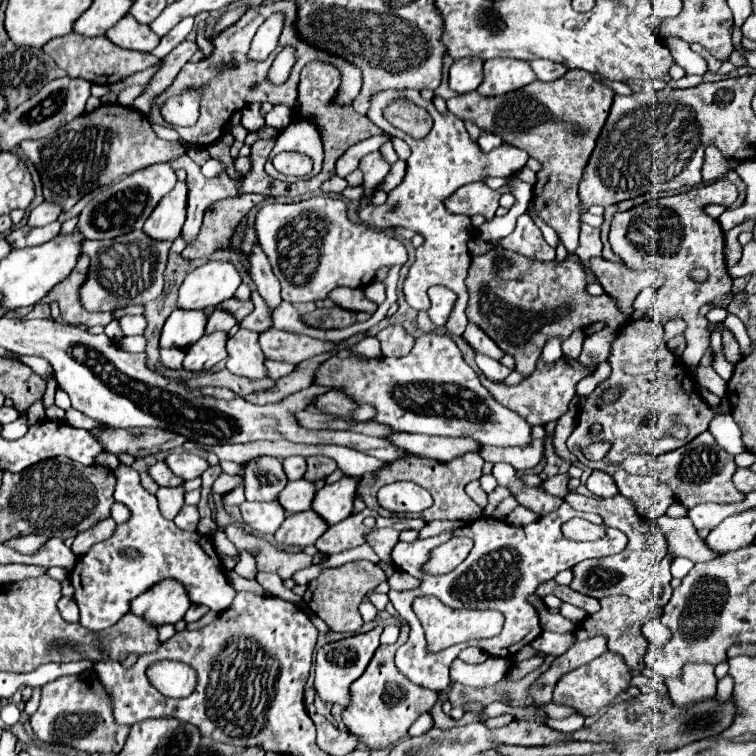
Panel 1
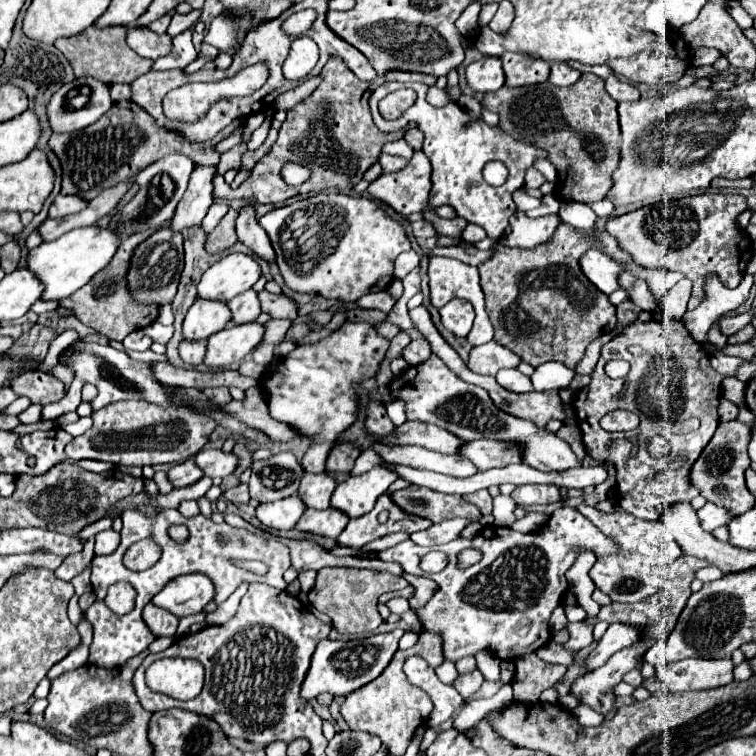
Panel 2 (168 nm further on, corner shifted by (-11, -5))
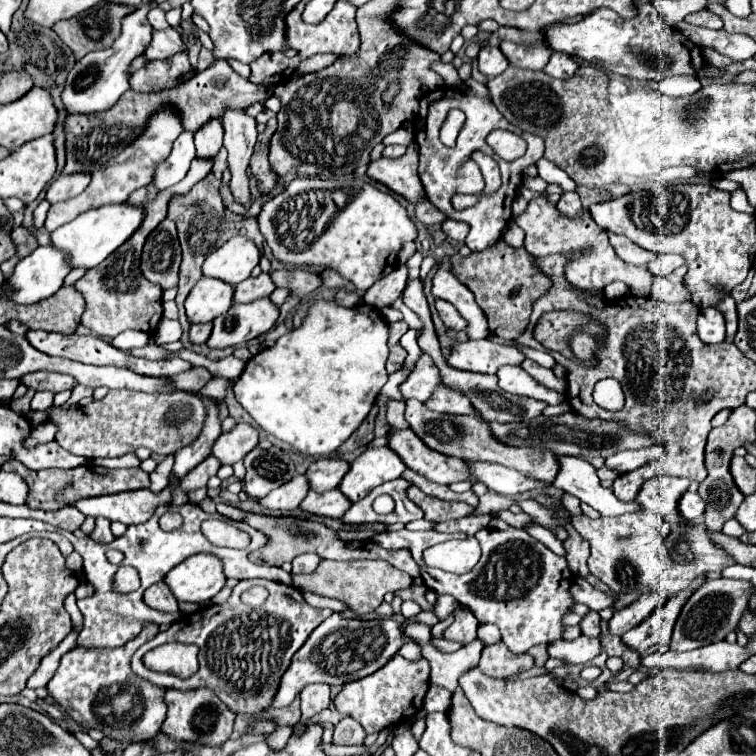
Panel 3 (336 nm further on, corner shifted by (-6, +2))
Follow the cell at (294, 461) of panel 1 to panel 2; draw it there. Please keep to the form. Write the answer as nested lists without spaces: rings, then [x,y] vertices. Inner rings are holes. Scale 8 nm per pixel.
[[[345,321],[325,339],[297,345],[281,361],[265,369],[259,379],[259,387],[267,397],[269,415],[275,421],[295,429],[297,437],[311,439],[311,445],[303,457],[305,471],[325,471],[325,461],[339,435],[359,417],[359,385],[377,375],[387,347],[389,339],[381,337],[373,325]]]

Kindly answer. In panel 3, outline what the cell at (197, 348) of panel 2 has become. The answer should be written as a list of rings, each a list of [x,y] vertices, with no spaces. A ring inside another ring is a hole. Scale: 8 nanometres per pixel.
[[[212,324],[190,326],[190,334],[188,334],[188,338],[190,338],[190,342],[192,342],[192,344],[204,344],[204,342],[208,340],[210,332],[212,332]]]

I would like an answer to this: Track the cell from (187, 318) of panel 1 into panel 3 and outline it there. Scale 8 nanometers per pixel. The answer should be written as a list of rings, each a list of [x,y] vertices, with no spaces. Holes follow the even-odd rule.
[[[202,278],[190,290],[186,298],[186,316],[190,324],[206,324],[214,322],[220,314],[232,306],[234,288],[226,282],[218,282],[216,278]]]

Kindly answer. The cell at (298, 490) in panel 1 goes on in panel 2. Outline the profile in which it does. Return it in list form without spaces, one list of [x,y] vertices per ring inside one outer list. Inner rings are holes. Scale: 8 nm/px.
[[[305,473],[297,495],[305,501],[307,507],[327,509],[335,487],[337,481],[329,473]]]

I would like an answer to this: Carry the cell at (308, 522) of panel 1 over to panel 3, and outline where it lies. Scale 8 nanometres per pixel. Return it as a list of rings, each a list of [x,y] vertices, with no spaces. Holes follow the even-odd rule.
[[[334,488],[326,494],[318,494],[314,490],[308,492],[308,496],[302,500],[300,508],[304,512],[316,514],[316,516],[328,516],[328,518],[342,518],[346,514],[346,510],[350,508],[350,500],[346,500],[346,496]]]

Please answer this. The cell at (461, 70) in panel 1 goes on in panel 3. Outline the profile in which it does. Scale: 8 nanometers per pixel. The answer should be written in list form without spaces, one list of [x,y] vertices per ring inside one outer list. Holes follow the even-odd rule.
[[[484,46],[478,54],[478,70],[488,76],[494,78],[498,74],[502,74],[508,68],[508,60],[506,56],[500,52],[500,48],[496,46]]]

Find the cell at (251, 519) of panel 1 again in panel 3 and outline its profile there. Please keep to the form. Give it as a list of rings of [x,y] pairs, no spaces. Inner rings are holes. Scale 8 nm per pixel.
[[[294,476],[290,482],[286,482],[284,486],[272,490],[266,498],[258,500],[264,508],[268,510],[282,510],[282,512],[290,512],[296,510],[300,506],[300,502],[304,500],[304,496],[308,494],[308,482],[304,476]]]

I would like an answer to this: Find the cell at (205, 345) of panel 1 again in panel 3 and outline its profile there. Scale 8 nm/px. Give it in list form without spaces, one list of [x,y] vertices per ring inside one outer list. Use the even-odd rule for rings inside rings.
[[[268,298],[254,304],[234,304],[226,314],[214,320],[214,328],[206,344],[218,350],[238,346],[266,334],[276,324],[276,318],[278,308]]]

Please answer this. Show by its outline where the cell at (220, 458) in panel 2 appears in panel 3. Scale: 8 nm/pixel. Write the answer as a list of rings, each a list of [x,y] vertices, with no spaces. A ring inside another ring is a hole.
[[[236,424],[234,430],[220,434],[212,444],[212,456],[222,464],[236,464],[258,444],[258,432],[248,424]]]

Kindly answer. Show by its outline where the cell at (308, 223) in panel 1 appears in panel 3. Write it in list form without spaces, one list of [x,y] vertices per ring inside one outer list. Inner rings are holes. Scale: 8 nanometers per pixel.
[[[300,176],[292,180],[282,194],[266,202],[256,220],[276,260],[292,268],[308,268],[308,266],[332,268],[342,278],[350,280],[358,292],[368,290],[386,272],[396,268],[398,250],[402,248],[404,242],[416,238],[416,226],[414,222],[410,222],[406,210],[390,194],[380,192],[378,188],[370,186],[360,178],[322,180]]]

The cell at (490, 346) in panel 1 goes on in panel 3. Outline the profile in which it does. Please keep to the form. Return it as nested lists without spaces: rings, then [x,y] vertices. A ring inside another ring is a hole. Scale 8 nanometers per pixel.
[[[464,340],[456,342],[452,348],[452,354],[448,358],[448,364],[460,370],[470,372],[484,372],[484,374],[496,374],[496,370],[504,364],[518,366],[524,360],[524,354],[516,348],[496,344],[492,340]]]

